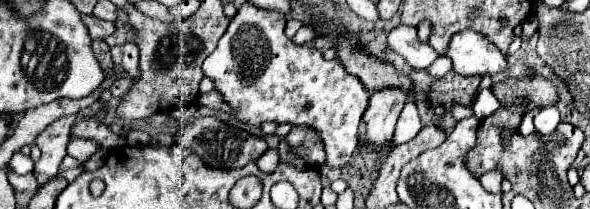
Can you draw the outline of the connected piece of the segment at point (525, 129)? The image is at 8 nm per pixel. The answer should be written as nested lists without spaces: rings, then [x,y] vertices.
[[[536,107],[525,113],[525,115],[521,121],[521,125],[519,126],[519,132],[523,136],[530,135],[531,133],[536,131],[534,123],[533,123],[533,119],[540,110],[541,110],[541,108]]]

